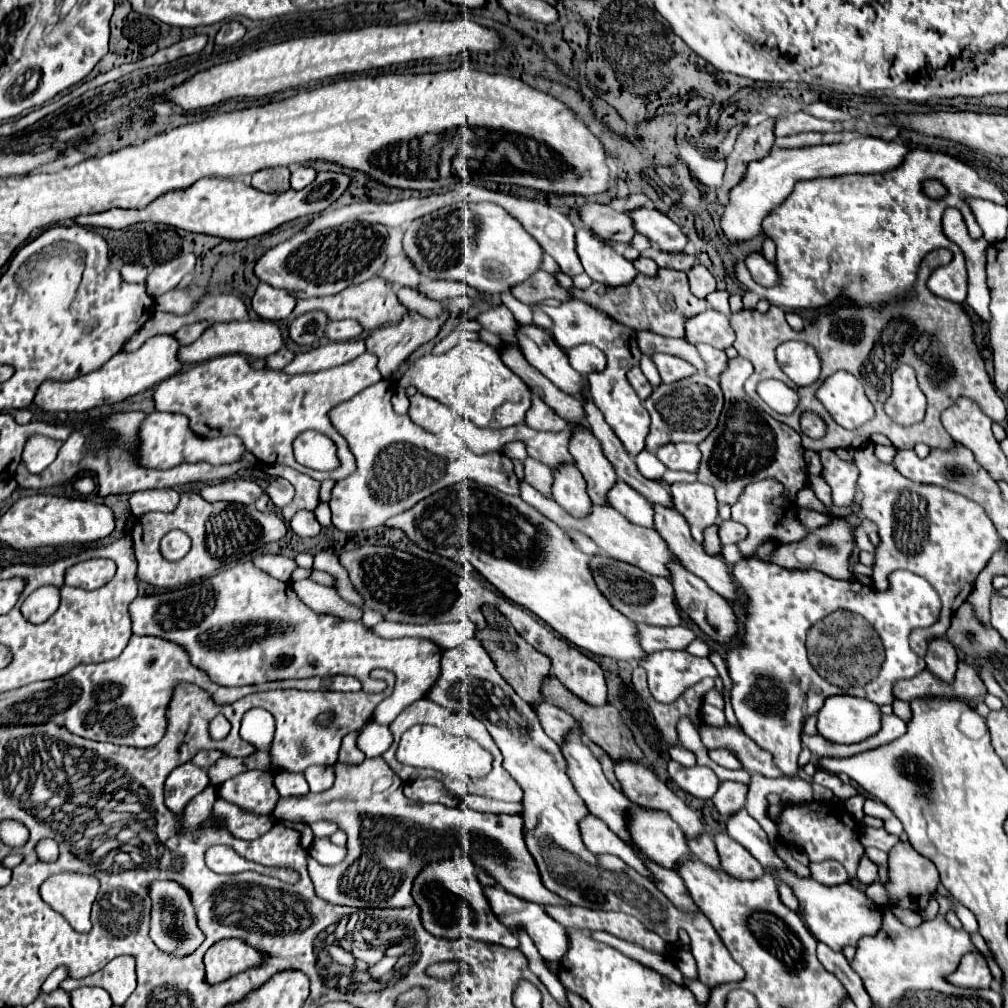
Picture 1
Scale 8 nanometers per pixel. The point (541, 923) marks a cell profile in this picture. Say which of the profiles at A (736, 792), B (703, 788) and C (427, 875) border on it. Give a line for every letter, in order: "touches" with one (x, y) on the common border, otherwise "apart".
A: apart
B: apart
C: touches (493, 911)

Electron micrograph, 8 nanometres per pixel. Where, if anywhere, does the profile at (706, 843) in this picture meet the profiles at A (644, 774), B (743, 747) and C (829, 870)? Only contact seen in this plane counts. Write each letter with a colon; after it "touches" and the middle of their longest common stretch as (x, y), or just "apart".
A: touches (697, 837)
B: apart
C: apart

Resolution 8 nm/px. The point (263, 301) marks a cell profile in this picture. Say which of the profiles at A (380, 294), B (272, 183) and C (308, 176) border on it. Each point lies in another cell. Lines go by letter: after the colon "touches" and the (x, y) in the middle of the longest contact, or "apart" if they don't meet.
A: touches (292, 310)
B: apart
C: apart

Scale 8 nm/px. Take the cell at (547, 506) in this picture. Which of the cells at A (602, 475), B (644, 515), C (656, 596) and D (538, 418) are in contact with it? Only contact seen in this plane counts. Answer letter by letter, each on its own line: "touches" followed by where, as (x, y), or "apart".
A: touches (600, 504)
B: touches (629, 520)
C: touches (635, 566)
D: apart

